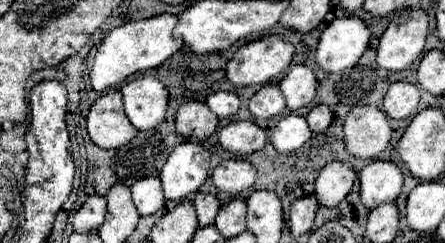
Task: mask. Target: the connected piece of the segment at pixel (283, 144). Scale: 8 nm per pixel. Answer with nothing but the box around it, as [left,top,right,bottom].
[270,115,310,153]

